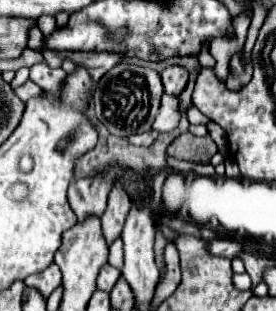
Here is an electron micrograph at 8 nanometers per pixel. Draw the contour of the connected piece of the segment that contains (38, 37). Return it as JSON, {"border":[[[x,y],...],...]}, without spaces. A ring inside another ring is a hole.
{"border":[[[34,24],[34,26],[30,28],[28,47],[40,50],[43,49],[44,43],[45,43],[44,35],[38,28],[37,24]]]}

